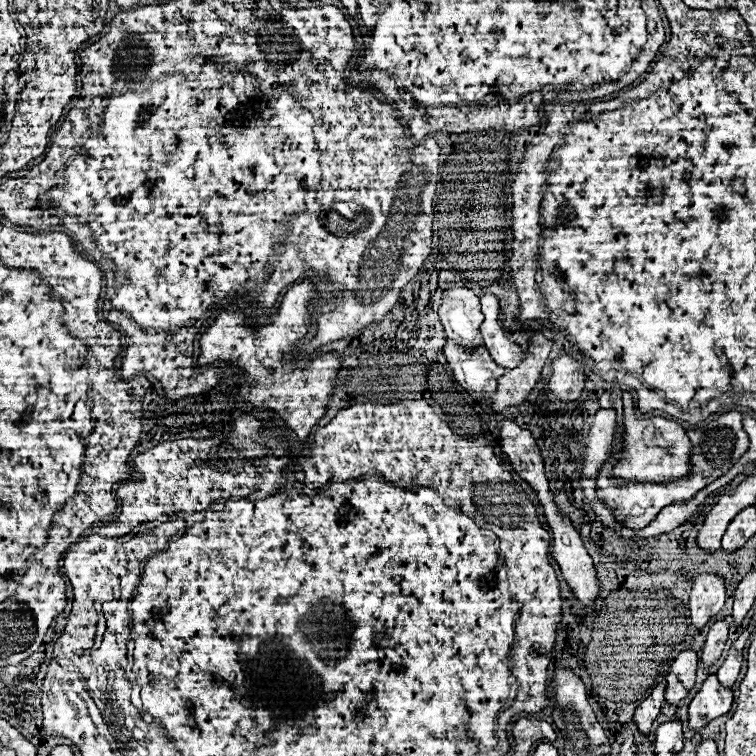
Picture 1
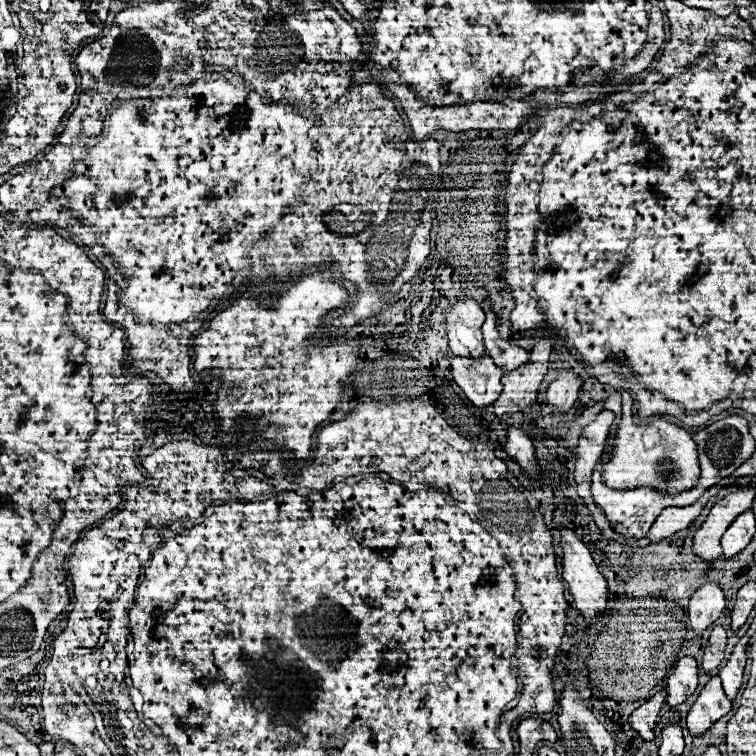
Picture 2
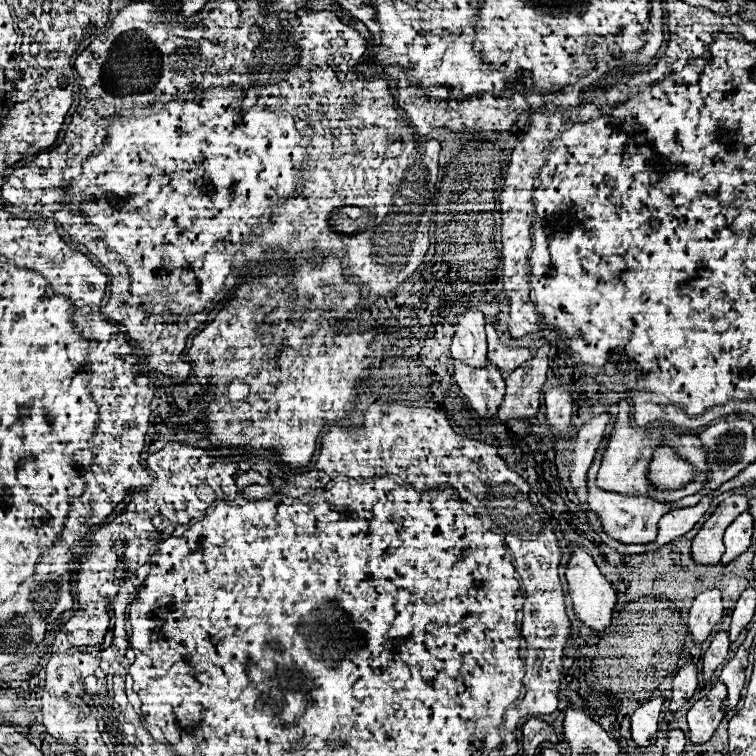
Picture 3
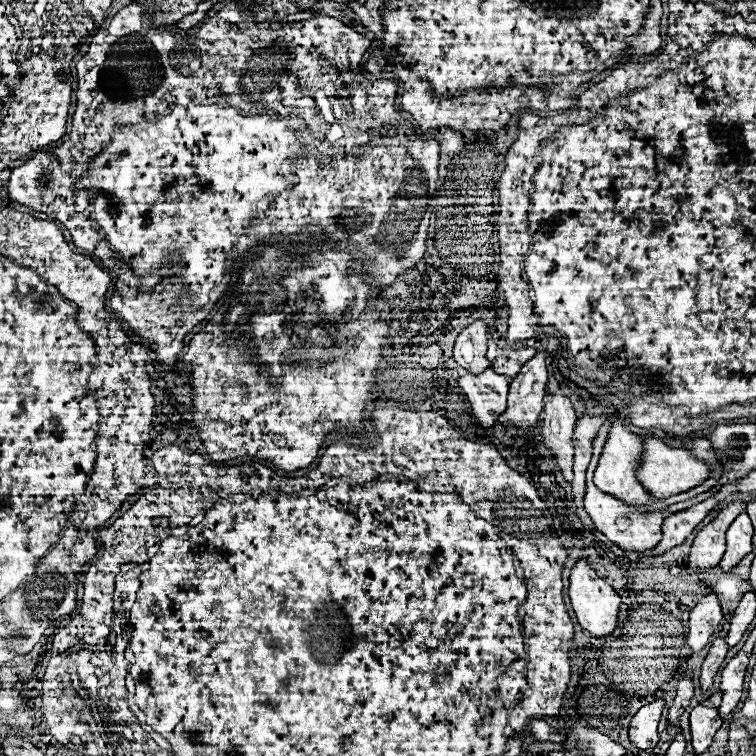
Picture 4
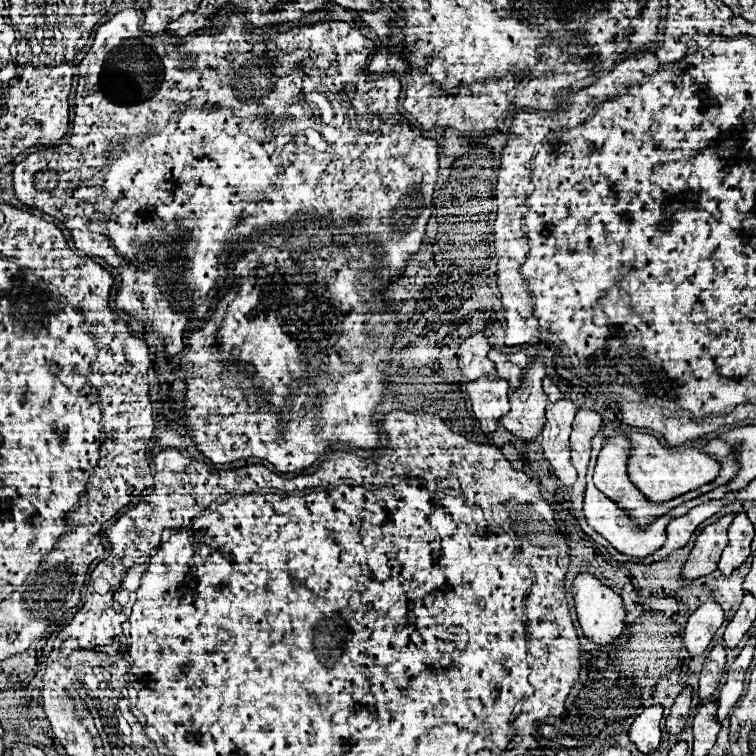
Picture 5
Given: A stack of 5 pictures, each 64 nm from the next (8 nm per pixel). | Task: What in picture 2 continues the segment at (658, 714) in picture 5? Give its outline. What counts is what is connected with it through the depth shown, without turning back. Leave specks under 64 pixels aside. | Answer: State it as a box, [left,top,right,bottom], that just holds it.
[630,690,666,740]

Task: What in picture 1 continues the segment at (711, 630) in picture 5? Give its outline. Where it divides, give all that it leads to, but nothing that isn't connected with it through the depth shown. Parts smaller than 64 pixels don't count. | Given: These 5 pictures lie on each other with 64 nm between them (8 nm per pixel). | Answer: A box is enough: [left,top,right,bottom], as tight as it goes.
[690,574,726,628]

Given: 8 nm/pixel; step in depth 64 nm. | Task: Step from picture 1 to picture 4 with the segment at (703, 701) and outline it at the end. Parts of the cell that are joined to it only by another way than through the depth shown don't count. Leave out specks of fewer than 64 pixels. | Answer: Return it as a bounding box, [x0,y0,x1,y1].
[690,690,722,754]

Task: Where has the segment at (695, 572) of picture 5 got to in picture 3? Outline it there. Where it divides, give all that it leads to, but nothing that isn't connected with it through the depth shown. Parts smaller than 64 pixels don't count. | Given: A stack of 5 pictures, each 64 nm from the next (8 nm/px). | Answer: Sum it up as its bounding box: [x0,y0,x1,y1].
[692,494,750,564]

